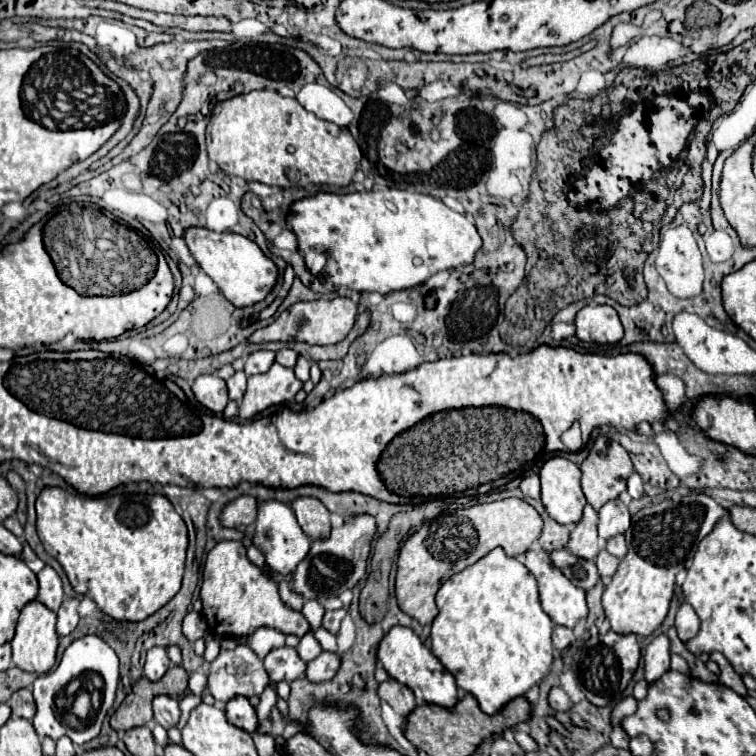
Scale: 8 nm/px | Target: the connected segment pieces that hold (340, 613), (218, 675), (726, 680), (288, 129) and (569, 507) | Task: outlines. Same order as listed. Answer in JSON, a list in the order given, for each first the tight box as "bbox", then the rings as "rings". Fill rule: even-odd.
[{"bbox":[323,608,347,634],"rings":[[[339,608],[339,610],[333,610],[333,612],[325,612],[325,618],[323,618],[323,628],[329,630],[331,634],[337,634],[339,632],[339,626],[341,626],[341,620],[347,616],[347,610],[345,608]]]},{"bbox":[207,644,269,704],"rings":[[[245,644],[233,650],[221,650],[211,662],[207,690],[219,704],[233,700],[237,694],[251,698],[259,696],[269,684],[263,660]]]},{"bbox":[711,652,747,696],"rings":[[[713,652],[713,654],[711,654],[711,660],[713,660],[713,662],[717,662],[717,666],[721,668],[719,682],[721,682],[723,686],[727,686],[727,688],[735,690],[735,692],[737,692],[737,694],[741,694],[741,696],[747,696],[747,688],[745,688],[745,684],[743,684],[743,680],[741,680],[741,676],[739,676],[739,674],[735,674],[735,670],[733,670],[733,668],[731,668],[731,664],[727,662],[727,658],[725,658],[723,654],[719,654],[719,652]]]},{"bbox":[207,90,361,188],"rings":[[[253,90],[249,94],[239,94],[235,98],[215,104],[211,122],[207,126],[207,152],[209,158],[215,160],[225,174],[241,176],[247,182],[255,180],[279,188],[289,188],[289,180],[285,176],[287,168],[293,168],[301,174],[301,184],[349,186],[361,162],[361,150],[347,128],[317,118],[315,114],[307,112],[295,98],[285,98],[275,90]],[[289,146],[295,148],[293,154],[287,152]]]},{"bbox":[539,456,587,524],"rings":[[[553,456],[543,464],[539,476],[541,500],[547,514],[557,522],[577,524],[587,504],[581,490],[581,468],[567,458]]]}]

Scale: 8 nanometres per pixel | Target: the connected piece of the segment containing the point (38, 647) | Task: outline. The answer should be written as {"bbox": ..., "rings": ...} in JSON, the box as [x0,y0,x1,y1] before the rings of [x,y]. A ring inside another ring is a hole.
{"bbox":[11,600,57,674],"rings":[[[39,600],[29,602],[19,616],[15,638],[11,640],[13,646],[13,664],[25,672],[45,674],[55,664],[55,652],[57,652],[57,632],[55,632],[57,614],[51,612],[47,606],[43,606]]]}

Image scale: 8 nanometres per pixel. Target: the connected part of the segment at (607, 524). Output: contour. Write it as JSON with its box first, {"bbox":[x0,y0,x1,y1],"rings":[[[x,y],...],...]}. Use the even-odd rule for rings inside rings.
{"bbox":[599,498,631,540],"rings":[[[617,498],[609,500],[599,510],[599,538],[609,540],[617,534],[623,534],[631,526],[629,508]]]}

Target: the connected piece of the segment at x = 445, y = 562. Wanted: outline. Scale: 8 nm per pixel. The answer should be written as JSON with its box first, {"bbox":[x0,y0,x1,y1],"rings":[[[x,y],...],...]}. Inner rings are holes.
{"bbox":[395,498,543,624],"rings":[[[505,498],[499,502],[482,503],[451,514],[439,514],[425,522],[399,550],[395,596],[399,608],[419,624],[431,624],[437,616],[435,594],[453,574],[475,564],[479,558],[501,546],[507,556],[525,554],[541,534],[543,520],[537,510],[521,498]]]}

